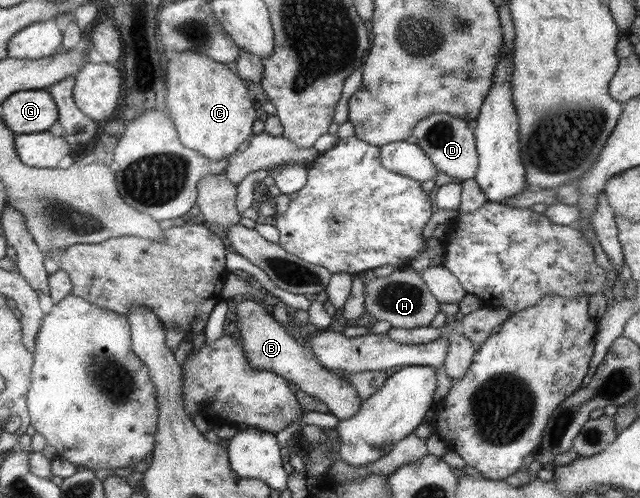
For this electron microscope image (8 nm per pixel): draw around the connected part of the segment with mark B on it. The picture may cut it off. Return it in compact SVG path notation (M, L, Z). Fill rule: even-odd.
M243 300L237 305L236 315L239 339L243 343L245 359L251 367L259 368L259 371L271 371L287 382L299 386L307 395L325 403L331 415L335 415L339 420L357 415L363 402L357 391L345 379L325 369L323 364L312 356L309 348L300 345L300 342L274 319L272 312L263 309L253 300Z

